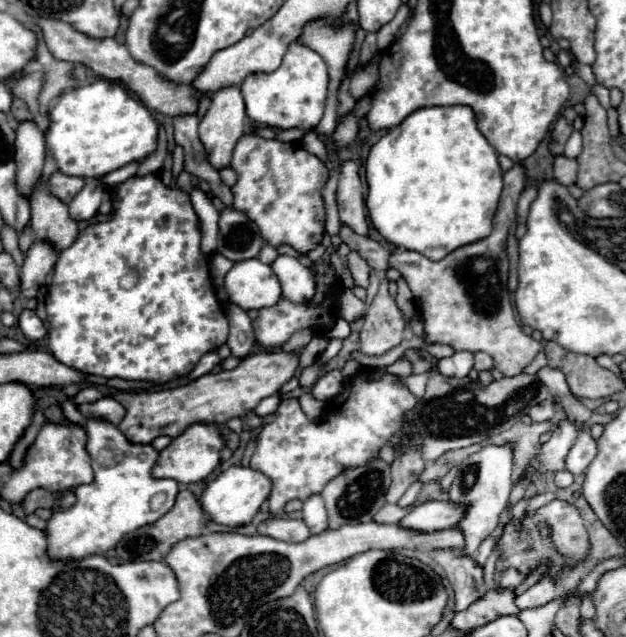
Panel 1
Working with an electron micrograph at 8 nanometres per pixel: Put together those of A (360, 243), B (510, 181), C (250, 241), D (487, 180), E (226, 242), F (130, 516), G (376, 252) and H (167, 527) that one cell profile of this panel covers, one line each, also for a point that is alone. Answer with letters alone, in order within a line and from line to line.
A G
B
C E
D
F
H

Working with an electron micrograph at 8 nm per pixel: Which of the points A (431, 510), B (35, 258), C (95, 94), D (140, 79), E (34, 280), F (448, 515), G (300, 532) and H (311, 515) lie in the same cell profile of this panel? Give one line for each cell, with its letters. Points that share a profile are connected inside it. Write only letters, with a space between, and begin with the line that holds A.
A F
B E
C
D
G
H

